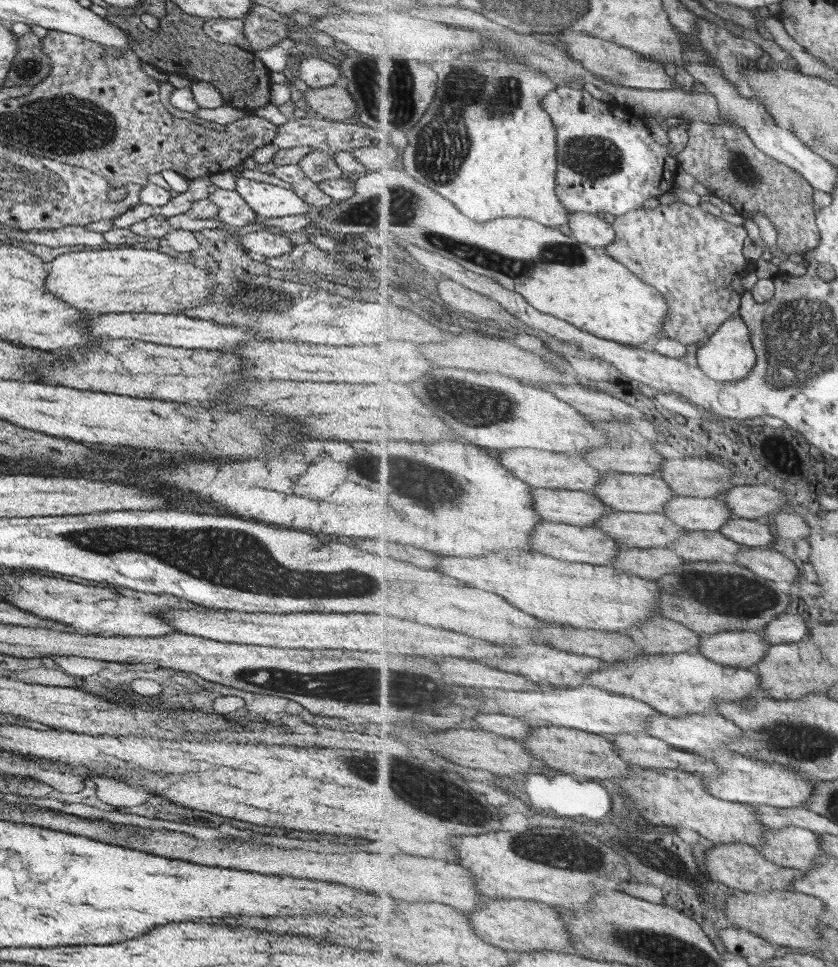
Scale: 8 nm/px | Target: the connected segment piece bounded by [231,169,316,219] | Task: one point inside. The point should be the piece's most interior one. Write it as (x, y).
(265, 200)

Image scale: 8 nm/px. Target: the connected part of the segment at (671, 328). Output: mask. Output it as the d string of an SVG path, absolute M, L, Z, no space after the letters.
M683 204L659 205L656 208L641 208L618 216L613 224L616 239L603 250L615 260L627 265L629 270L651 282L666 298L669 312L663 325L663 332L683 344L697 344L708 341L732 316L739 314L741 298L746 288L743 281L754 274L754 266L746 257L744 247L748 230L744 225L735 225L723 218L715 217L701 206Z

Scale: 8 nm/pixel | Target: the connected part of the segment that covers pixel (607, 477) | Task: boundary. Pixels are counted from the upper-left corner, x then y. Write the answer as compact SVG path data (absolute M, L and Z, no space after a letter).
M607 472L592 491L613 511L663 513L676 492L661 476Z

